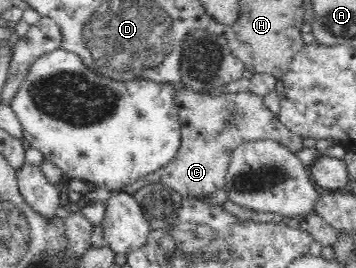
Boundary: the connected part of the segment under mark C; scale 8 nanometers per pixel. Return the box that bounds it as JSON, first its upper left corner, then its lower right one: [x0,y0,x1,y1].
[123,90,307,198]

